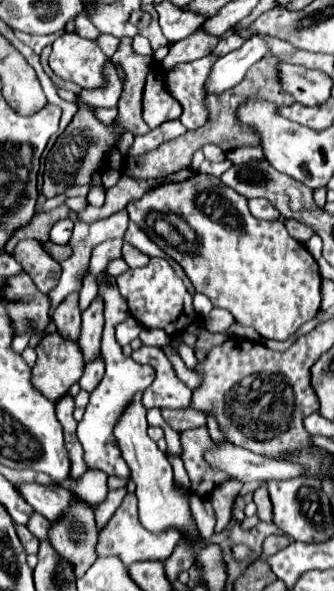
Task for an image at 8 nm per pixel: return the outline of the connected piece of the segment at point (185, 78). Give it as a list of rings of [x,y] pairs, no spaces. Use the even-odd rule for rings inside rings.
[[[208,55],[208,57],[202,57],[198,61],[178,65],[174,71],[170,71],[170,73],[164,75],[170,93],[180,101],[180,105],[184,109],[184,113],[182,113],[182,125],[186,129],[198,129],[198,127],[202,127],[208,121],[206,95],[204,95],[204,79],[208,79],[208,71],[212,71],[216,59],[220,59],[220,57],[218,55]]]

